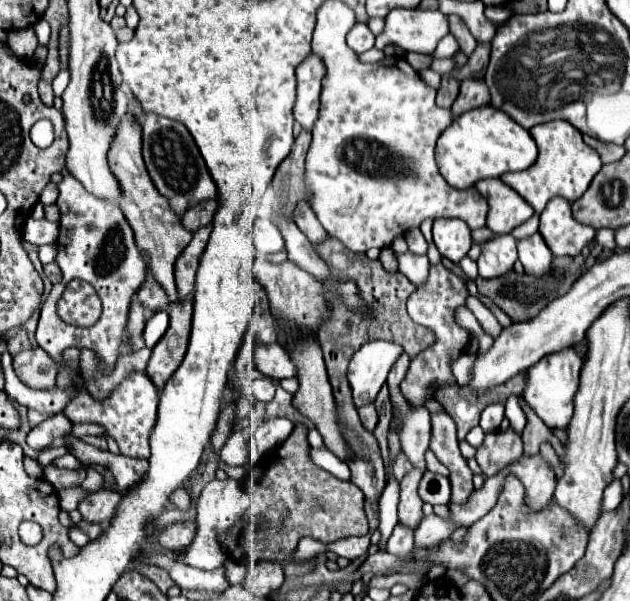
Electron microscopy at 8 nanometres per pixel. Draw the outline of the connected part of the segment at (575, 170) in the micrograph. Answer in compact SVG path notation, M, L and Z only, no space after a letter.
M565 120L545 122L539 126L533 126L529 132L539 148L537 162L533 166L529 166L527 170L507 172L501 176L501 180L507 186L511 186L523 200L527 200L527 204L535 210L535 214L541 214L543 208L547 206L547 202L555 196L561 196L569 202L575 202L577 198L581 198L583 192L589 188L593 176L603 166L599 154L593 148L589 148L583 142L581 132Z

